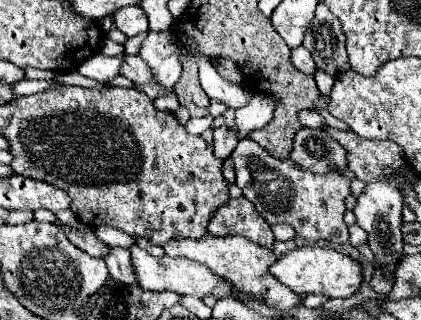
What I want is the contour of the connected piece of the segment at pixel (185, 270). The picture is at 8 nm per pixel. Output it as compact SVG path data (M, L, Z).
M131 246L131 260L133 260L137 284L145 290L153 290L153 292L171 290L171 292L177 292L177 294L187 294L187 296L197 296L197 298L203 298L205 294L213 294L215 298L231 296L231 284L227 284L219 276L213 276L209 272L209 268L205 268L203 264L197 264L193 260L169 258L169 256L155 258L155 256L147 254L145 250L141 250L139 246Z

